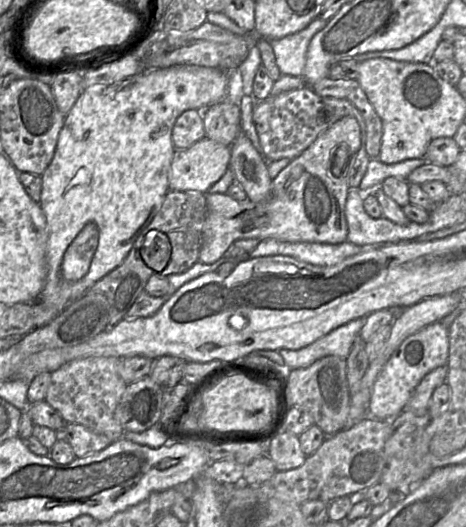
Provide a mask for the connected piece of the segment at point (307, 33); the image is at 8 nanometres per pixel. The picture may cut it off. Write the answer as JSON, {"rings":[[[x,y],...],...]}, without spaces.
{"rings":[[[316,17],[307,27],[297,33],[269,40],[282,75],[302,77],[310,41],[326,26],[327,22]]]}

